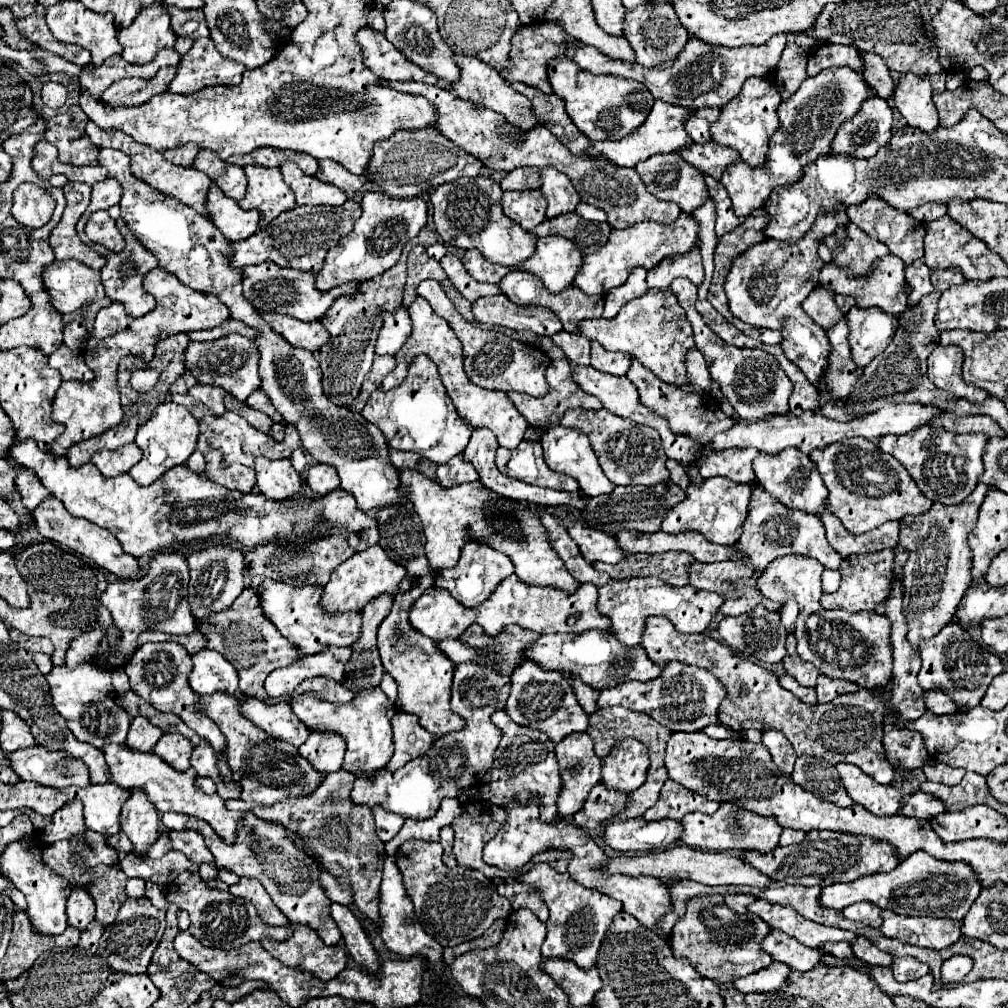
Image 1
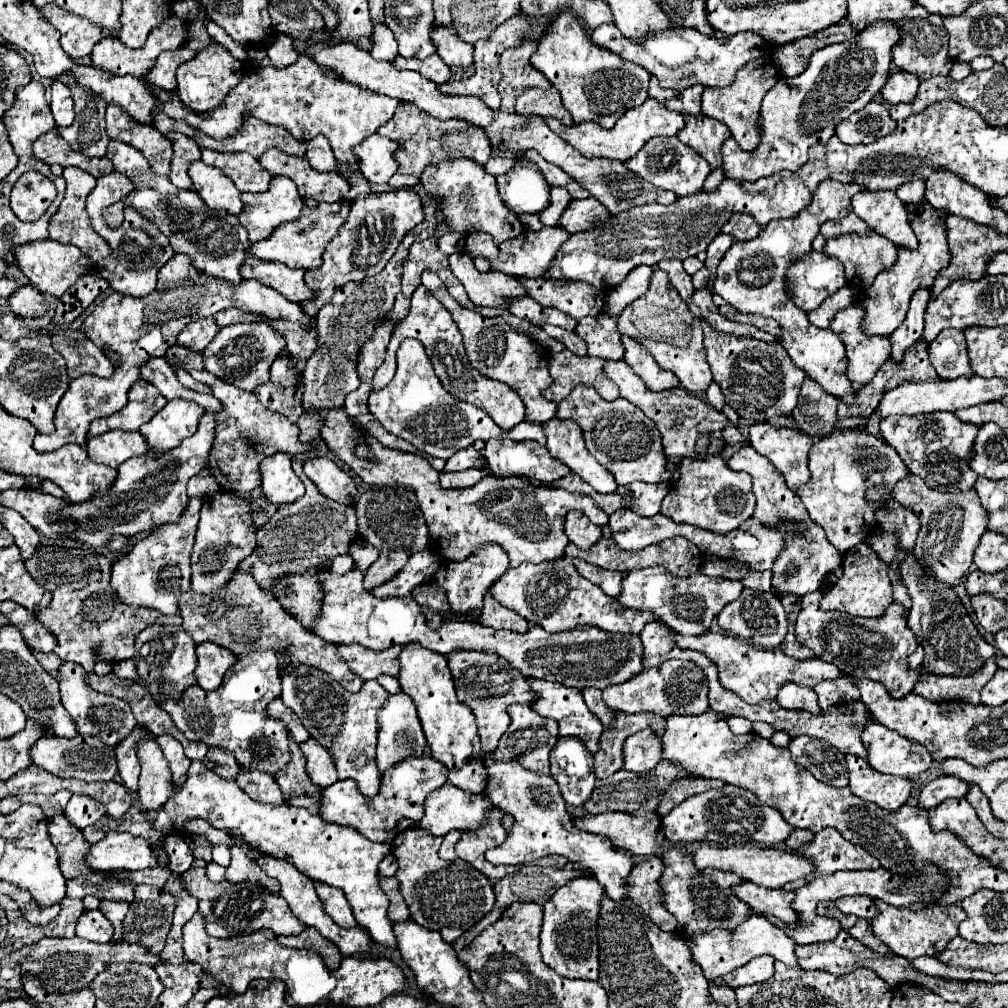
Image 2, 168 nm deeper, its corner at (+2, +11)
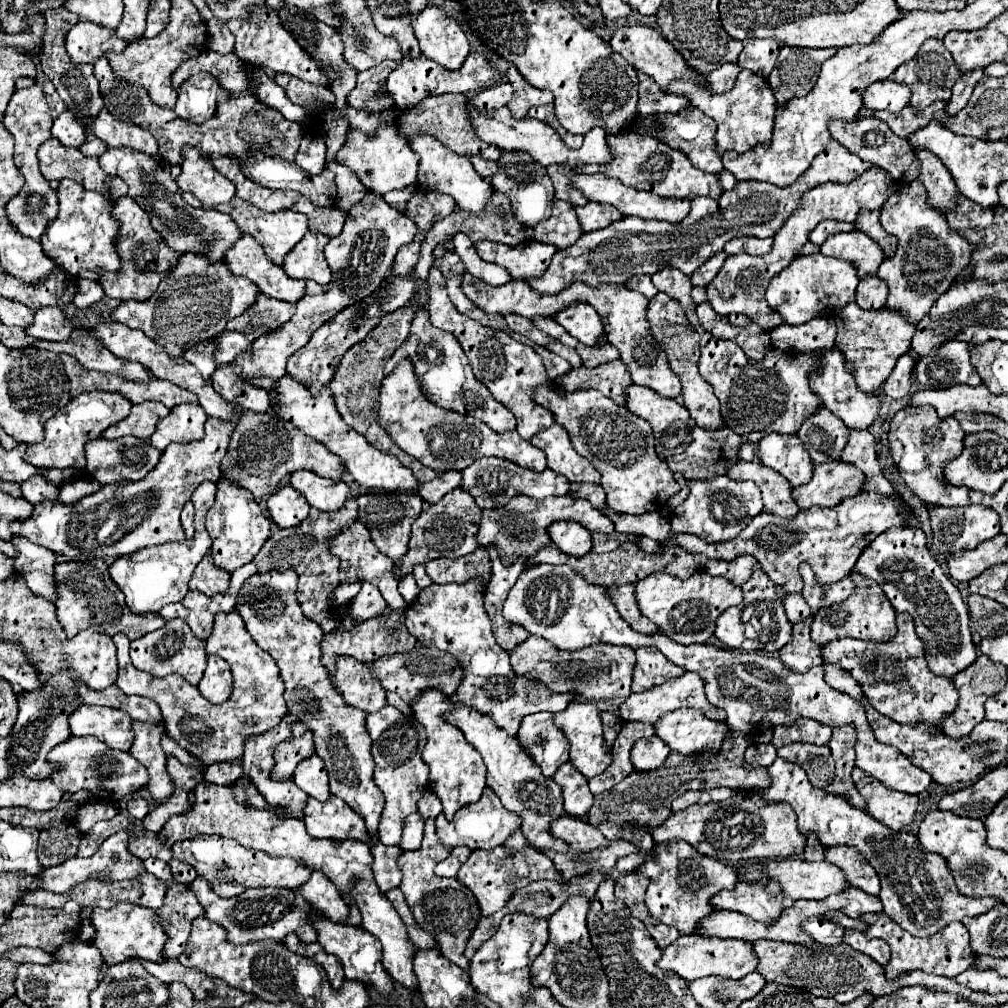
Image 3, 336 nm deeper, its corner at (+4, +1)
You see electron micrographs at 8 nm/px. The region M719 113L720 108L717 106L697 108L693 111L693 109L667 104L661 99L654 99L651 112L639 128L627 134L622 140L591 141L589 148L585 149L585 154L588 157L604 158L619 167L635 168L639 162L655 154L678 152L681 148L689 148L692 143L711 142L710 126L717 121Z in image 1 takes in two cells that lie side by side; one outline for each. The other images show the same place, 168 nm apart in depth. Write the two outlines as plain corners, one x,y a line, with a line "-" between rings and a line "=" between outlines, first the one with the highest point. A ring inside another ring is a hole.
654,99
651,112
645,117
639,128
627,134
622,140
591,141
589,148
585,149
585,154
588,157
604,158
619,167
635,168
639,162
655,154
668,154
678,152
681,148
689,148
693,140
690,140
682,121
685,121
686,117
692,116
692,112
693,109
678,107
674,104
667,104
661,99
=
717,106
697,108
692,112
692,116
686,117
686,120
682,121
683,127
693,143
707,144
707,142
711,142
710,126
717,121
719,113
720,108

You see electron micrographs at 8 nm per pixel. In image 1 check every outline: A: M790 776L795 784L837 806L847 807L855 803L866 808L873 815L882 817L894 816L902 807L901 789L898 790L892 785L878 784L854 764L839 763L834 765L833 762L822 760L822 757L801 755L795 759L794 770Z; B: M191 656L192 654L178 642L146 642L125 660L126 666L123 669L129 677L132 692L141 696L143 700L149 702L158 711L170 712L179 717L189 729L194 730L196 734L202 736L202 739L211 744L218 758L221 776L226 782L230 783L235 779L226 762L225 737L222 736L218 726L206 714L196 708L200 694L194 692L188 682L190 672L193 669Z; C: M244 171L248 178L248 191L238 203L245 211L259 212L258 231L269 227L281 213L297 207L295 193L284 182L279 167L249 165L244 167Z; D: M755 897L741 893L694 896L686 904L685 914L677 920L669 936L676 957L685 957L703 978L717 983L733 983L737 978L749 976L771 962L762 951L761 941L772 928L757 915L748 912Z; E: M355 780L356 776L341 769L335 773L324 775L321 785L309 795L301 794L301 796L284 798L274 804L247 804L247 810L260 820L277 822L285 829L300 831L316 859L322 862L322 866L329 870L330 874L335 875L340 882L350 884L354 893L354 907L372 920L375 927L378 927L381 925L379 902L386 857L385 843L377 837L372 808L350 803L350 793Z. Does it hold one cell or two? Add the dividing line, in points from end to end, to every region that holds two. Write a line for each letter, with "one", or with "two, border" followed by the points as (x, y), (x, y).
A: two, border (836, 765), (841, 783), (846, 789), (846, 793), (854, 802)
B: one
C: one
D: one
E: one

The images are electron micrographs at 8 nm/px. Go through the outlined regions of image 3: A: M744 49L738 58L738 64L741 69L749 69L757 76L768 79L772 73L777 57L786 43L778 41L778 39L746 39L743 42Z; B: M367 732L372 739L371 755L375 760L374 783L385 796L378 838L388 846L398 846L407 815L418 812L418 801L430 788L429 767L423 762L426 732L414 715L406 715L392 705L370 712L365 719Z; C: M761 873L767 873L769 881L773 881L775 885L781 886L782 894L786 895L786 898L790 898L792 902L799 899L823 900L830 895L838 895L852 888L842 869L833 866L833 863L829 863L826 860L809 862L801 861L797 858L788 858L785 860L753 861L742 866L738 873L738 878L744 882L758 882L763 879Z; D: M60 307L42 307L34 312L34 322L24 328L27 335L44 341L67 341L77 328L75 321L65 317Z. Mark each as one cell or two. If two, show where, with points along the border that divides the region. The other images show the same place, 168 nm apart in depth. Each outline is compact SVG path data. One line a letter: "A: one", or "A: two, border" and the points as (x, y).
A: one
B: one
C: one
D: one

